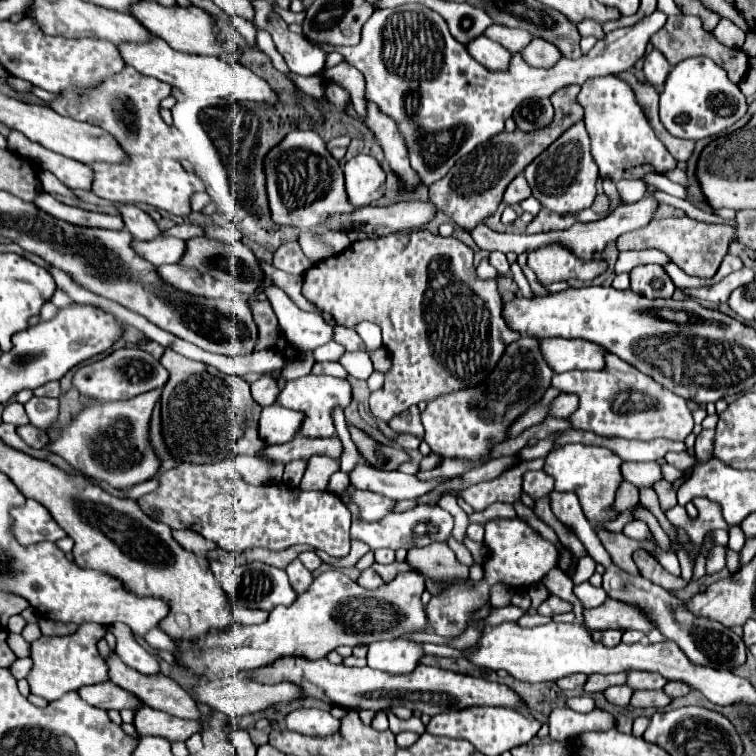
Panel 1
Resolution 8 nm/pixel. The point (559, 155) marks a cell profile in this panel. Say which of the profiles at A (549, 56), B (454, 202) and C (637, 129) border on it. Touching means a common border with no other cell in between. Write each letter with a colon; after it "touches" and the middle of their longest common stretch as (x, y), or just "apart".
A: apart
B: touches (551, 143)
C: touches (590, 146)

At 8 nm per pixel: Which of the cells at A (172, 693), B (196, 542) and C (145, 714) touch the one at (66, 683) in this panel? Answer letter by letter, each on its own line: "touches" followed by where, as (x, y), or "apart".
A: touches (108, 670)
B: apart
C: apart

